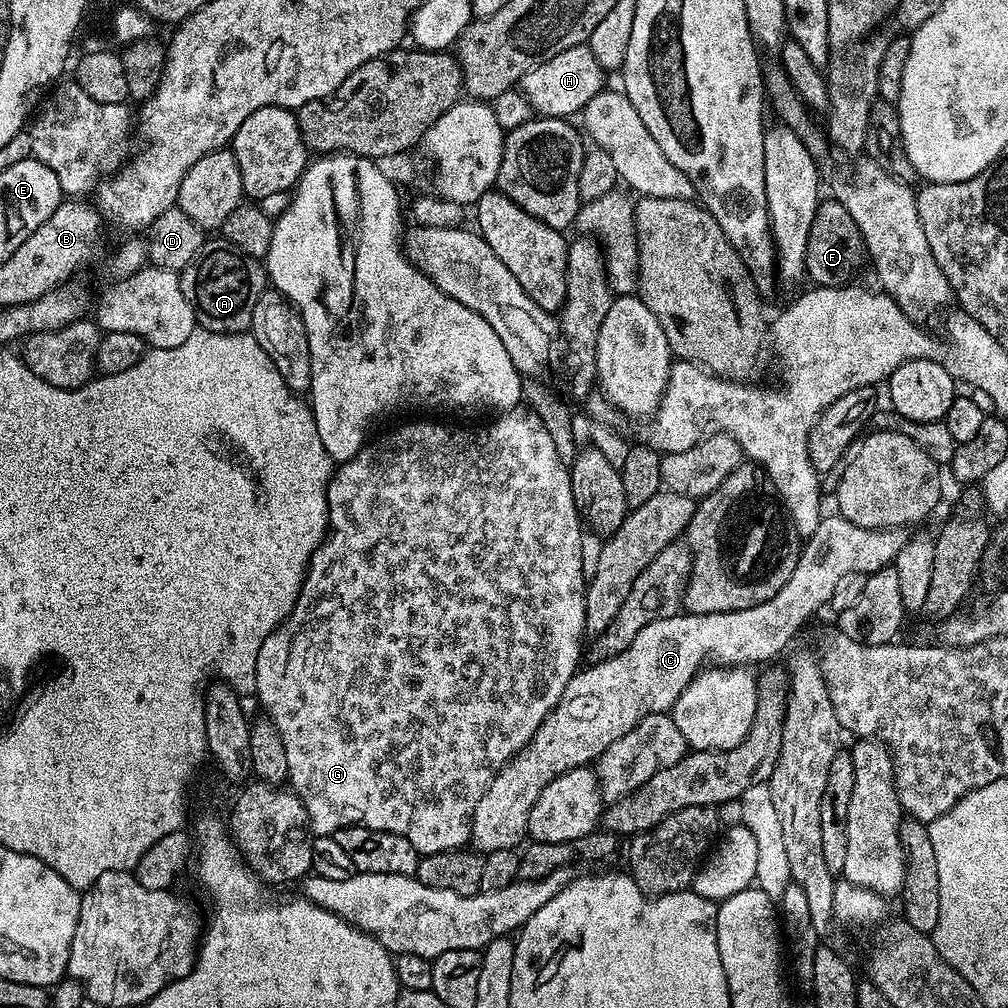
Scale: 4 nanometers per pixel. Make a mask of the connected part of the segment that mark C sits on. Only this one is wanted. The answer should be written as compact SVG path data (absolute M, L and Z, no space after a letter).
M821 515L818 530L814 530L814 534L803 541L798 566L794 566L794 574L790 574L786 586L782 586L782 590L778 590L774 598L737 612L715 612L705 616L677 614L655 620L638 630L638 638L634 638L634 642L630 642L626 650L614 654L608 660L589 663L589 668L581 667L576 675L570 678L562 698L554 706L552 713L544 719L534 738L530 738L525 748L509 760L489 782L474 810L471 847L481 854L487 854L494 850L515 849L516 844L520 843L523 845L528 836L530 810L534 810L538 794L542 794L542 790L546 790L546 786L550 786L554 778L599 760L611 744L618 742L622 734L630 734L630 730L634 730L634 726L638 726L642 718L655 712L667 713L678 702L682 690L690 686L696 673L705 667L704 659L707 656L716 666L757 666L756 664L763 665L765 662L775 661L772 659L795 638L796 631L804 624L804 619L831 601L834 586L838 586L838 582L846 578L846 574L871 574L889 567L910 537L902 528L863 528L854 526L854 522L844 516L831 515Z

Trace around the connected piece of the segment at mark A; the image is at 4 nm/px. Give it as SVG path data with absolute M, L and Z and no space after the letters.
M208 238L179 277L182 290L196 312L196 323L203 331L248 332L251 329L254 302L266 290L266 268L257 257L244 255L223 238Z

